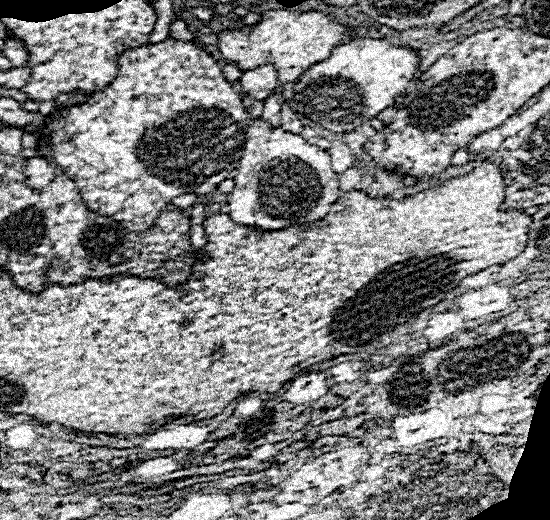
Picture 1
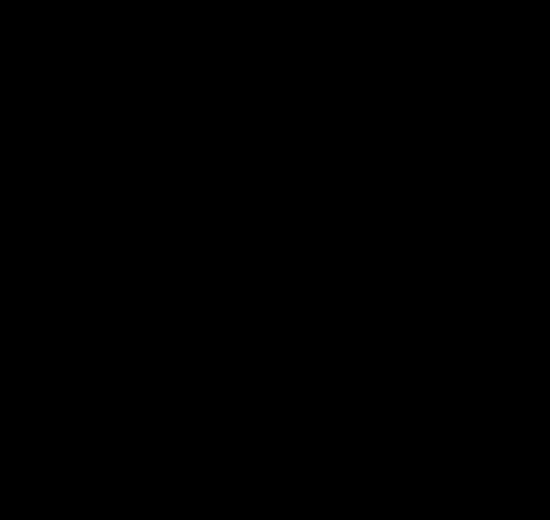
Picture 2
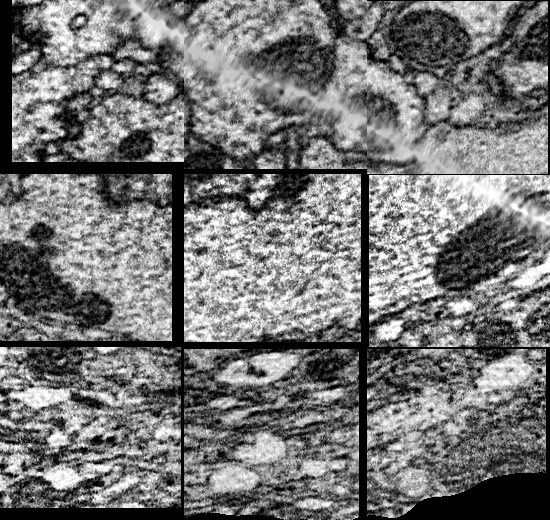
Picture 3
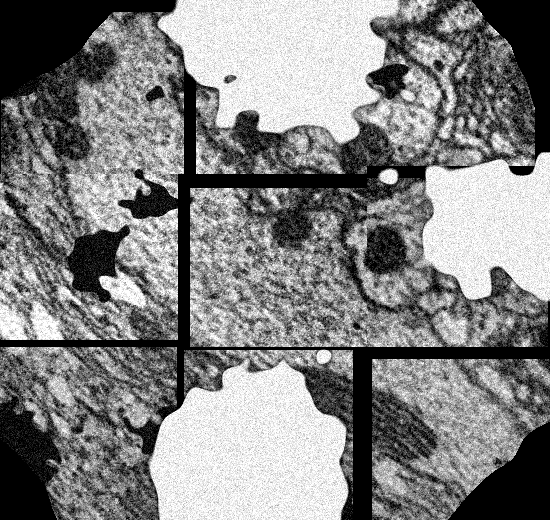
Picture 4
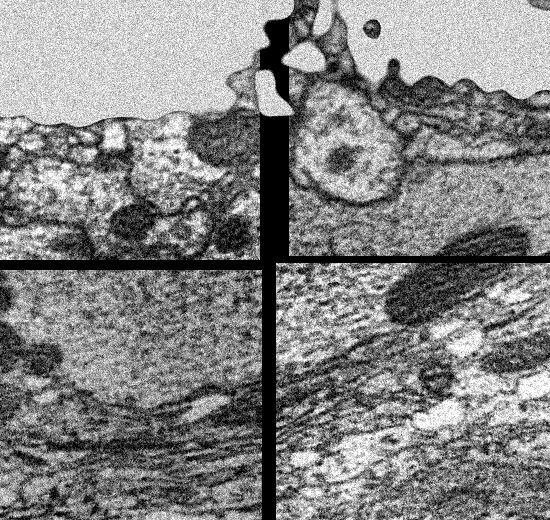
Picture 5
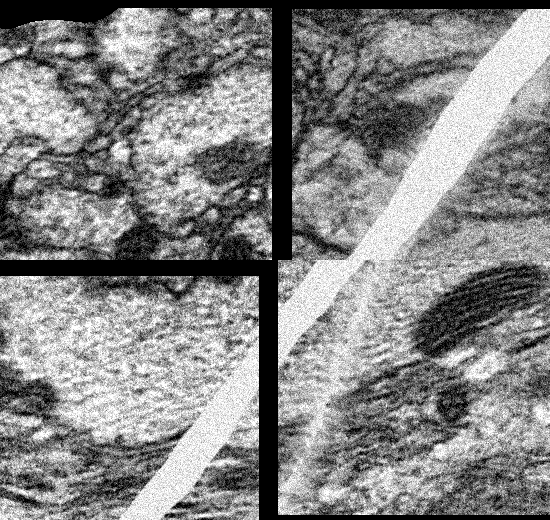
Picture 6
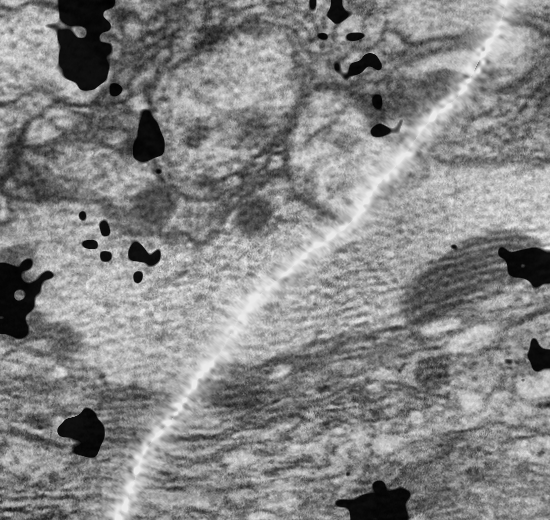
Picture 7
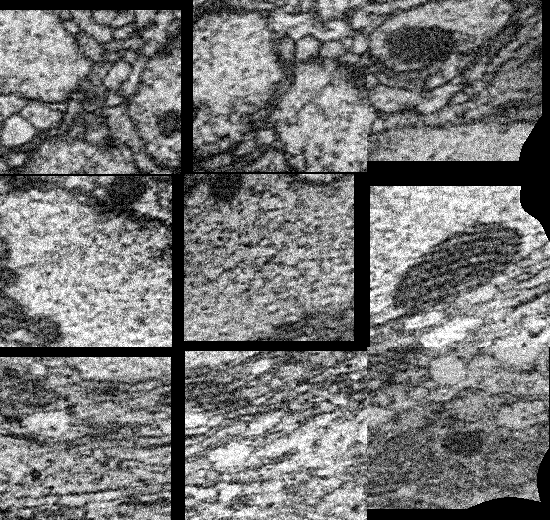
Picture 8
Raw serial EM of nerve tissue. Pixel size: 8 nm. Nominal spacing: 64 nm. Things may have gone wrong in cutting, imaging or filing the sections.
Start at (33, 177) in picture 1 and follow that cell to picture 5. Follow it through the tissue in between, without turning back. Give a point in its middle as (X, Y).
(84, 155)

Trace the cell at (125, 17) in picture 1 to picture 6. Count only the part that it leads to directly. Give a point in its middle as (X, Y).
(128, 39)

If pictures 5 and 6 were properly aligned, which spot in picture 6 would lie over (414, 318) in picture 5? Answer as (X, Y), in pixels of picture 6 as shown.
(433, 347)

